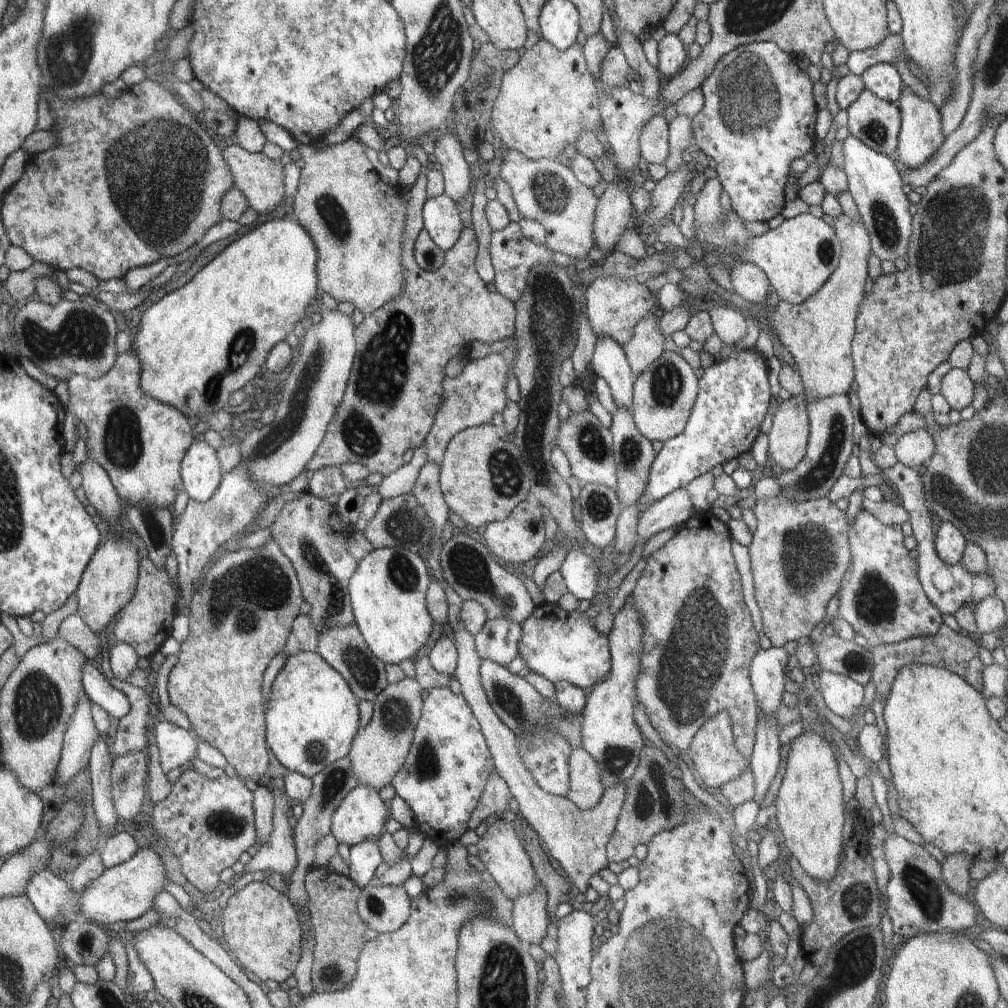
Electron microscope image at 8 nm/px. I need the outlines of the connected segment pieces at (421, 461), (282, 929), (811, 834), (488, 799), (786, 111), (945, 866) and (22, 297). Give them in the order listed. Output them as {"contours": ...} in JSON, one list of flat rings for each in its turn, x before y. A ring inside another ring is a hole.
{"contours":[[[423,446,417,447,414,450,414,457,408,464,404,464,396,472,384,476,383,482,379,485,379,496,382,499,390,499,410,493,426,462]],[[250,882,243,890,230,896,220,920,224,923,221,942,234,953,233,958,238,965,250,970,263,982,274,980,281,983,294,975,301,959,303,930,286,894,266,882]],[[815,730,804,731,792,740,788,766,782,786,774,802,778,809,776,819,780,829,781,844,787,855,791,855,803,872,815,882,830,883,840,865,840,853,847,834,846,811,843,806,843,784,839,776,838,763,831,750,831,742,826,742,823,734]],[[494,769,488,776,477,808,471,813,468,822,469,829,476,829,483,820,487,820,490,816,498,816,499,819,504,820,502,814,506,812,510,804,514,805,508,786]],[[759,41,741,45,722,56,700,90,704,96,703,108,691,118,696,145,716,162,718,181,730,197,733,212,744,221,766,223,783,210,783,189,792,162,818,150,815,126,819,109,814,101,812,80,776,44]],[[965,855,946,857,941,864,941,874,946,887,958,897,966,897,970,888,972,858]],[[33,261,32,266,24,271,10,271,6,280,8,294,18,303,34,298,35,281,39,277,54,278,55,270,46,263]]]}

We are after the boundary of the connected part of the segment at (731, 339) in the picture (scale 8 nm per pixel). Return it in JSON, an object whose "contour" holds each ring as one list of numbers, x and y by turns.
{"contour":[[716,305,710,307,709,314,713,330,725,347,734,346,747,334,747,323,744,314,735,306]]}

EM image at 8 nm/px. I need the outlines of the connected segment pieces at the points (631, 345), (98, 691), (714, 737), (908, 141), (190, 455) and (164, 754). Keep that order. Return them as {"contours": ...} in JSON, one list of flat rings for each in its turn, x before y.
{"contours":[[[652,310,650,315,643,317,633,331,632,339,622,345,632,373,640,375,652,362,664,352,665,336,659,328,660,311]],[[85,663,82,674,84,695,94,704,102,707,110,716,122,719,131,710,128,698,114,689,109,680,102,674,97,664]],[[724,710,709,719,694,736,688,756,694,763,694,772,704,782,705,788,715,794,727,783,741,778,751,766,750,760,740,754,735,742,730,714]],[[904,87,902,97,896,102,897,108,900,110,901,130,897,143,897,152,899,161,906,167,915,168,924,165,935,154,940,146,944,143,942,131,942,118,940,110,932,102,922,100,908,87]],[[204,441,193,443,182,460,180,475,190,499,207,502,222,482,216,450]],[[159,720,155,729,156,746,160,751,160,765,165,774,197,757,197,745,192,732]]]}

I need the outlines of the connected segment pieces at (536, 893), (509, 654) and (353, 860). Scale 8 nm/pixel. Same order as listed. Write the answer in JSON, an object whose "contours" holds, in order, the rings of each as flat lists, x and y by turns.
{"contours":[[[538,881,529,893,519,895,513,902,513,929,526,946,539,945,548,928,547,891]],[[504,618,488,620,474,637,479,658,492,660,501,666,508,665,519,655,521,639,520,624]],[[375,840,363,841,353,845,349,850,350,873,347,878,354,885,370,885,378,866,384,862]]]}

